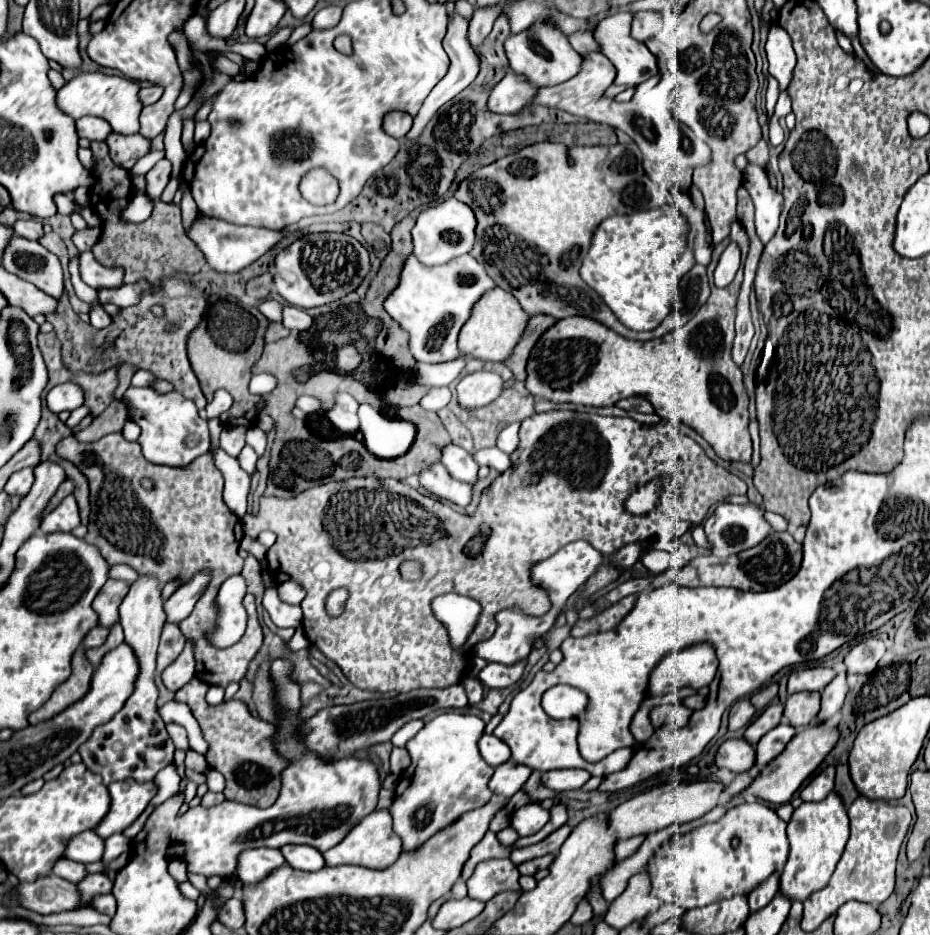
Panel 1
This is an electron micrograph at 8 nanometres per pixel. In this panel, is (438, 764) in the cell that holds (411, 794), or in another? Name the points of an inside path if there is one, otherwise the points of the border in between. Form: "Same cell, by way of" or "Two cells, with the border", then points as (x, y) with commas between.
Same cell, by way of (431, 784)

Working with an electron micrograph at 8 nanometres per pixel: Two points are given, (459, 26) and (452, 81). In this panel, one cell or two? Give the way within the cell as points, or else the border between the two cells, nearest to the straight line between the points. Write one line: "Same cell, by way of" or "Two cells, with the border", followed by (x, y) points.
Same cell, by way of (460, 64)

